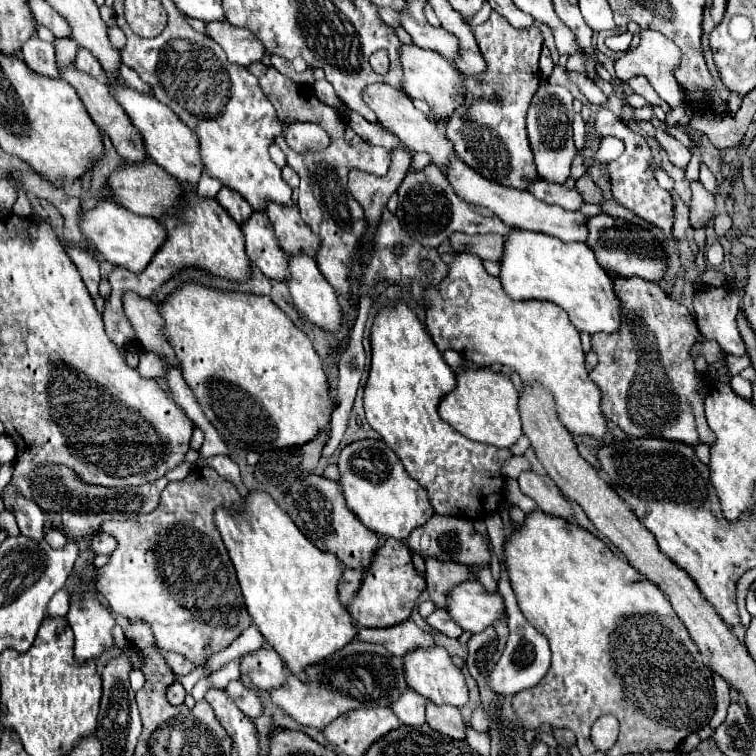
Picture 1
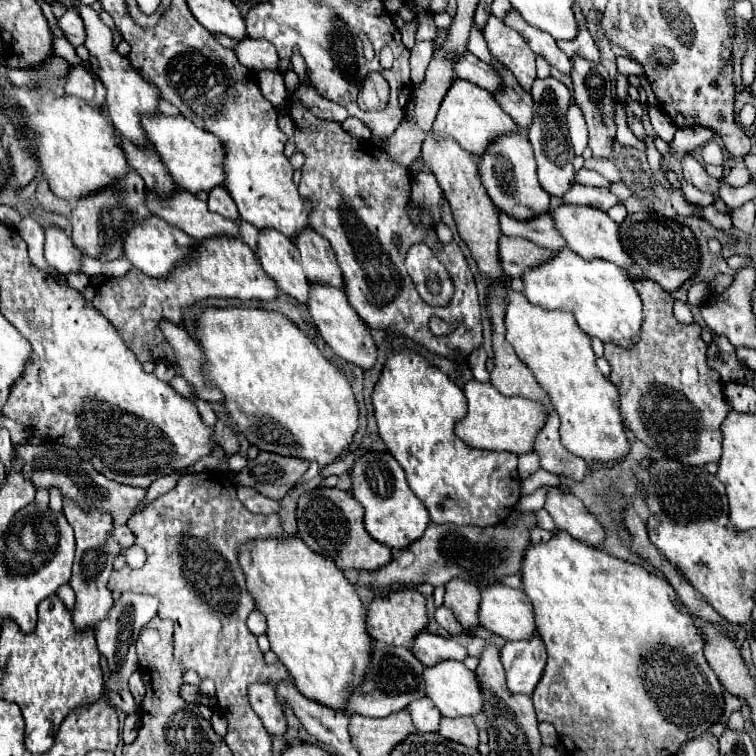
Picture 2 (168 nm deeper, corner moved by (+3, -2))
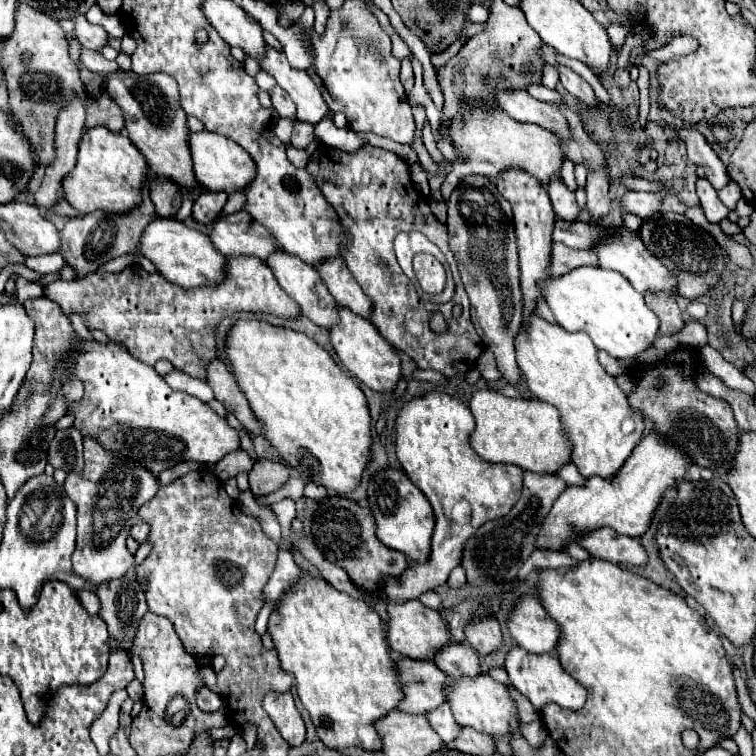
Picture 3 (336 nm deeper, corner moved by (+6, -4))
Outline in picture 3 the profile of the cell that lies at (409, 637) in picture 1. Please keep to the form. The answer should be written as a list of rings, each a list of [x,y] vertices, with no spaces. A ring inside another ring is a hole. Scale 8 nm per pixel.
[[[448,643],[434,655],[434,663],[448,675],[456,677],[478,677],[482,675],[478,653],[462,643]]]

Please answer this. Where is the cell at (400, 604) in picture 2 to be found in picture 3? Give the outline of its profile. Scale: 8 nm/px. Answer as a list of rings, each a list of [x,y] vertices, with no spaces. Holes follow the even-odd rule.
[[[404,601],[404,605],[388,605],[390,621],[388,621],[388,643],[394,651],[404,657],[412,657],[418,661],[432,659],[432,651],[446,647],[450,643],[450,635],[446,623],[442,621],[440,613],[422,605],[420,601]]]

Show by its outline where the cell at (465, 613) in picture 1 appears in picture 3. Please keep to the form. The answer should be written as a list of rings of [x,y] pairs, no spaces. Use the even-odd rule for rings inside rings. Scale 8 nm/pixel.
[[[522,597],[508,621],[514,641],[530,653],[552,653],[560,641],[560,625],[546,613],[538,597]]]

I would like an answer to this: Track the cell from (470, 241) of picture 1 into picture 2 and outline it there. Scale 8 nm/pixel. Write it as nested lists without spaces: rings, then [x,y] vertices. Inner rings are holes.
[[[499,237],[499,263],[509,277],[519,277],[527,265],[535,267],[551,257],[551,251],[533,245],[523,237]]]

